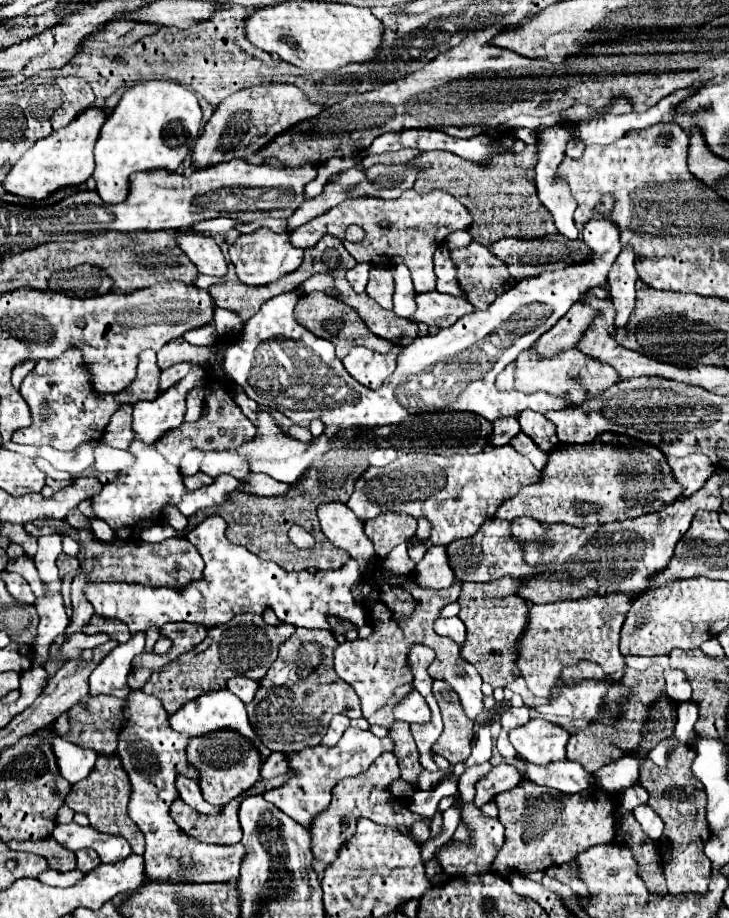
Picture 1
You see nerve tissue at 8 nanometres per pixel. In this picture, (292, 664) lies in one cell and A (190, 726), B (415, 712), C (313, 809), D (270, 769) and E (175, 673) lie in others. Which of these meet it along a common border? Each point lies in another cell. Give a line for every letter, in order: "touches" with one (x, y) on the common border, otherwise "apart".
A: touches (249, 721)
B: apart
C: touches (303, 748)
D: touches (279, 751)
E: touches (277, 654)

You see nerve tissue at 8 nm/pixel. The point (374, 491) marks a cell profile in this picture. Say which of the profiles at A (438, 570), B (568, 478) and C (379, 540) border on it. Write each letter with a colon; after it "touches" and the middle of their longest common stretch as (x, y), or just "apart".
A: touches (435, 546)
B: touches (516, 492)
C: touches (392, 512)

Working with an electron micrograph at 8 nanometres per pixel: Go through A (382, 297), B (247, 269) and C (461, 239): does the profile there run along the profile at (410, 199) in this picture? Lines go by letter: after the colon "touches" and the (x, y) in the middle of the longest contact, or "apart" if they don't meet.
A: touches (381, 265)
B: touches (292, 244)
C: touches (451, 232)

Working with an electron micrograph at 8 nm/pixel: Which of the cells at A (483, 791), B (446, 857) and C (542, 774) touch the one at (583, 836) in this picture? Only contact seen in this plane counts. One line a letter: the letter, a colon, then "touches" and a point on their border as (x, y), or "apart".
A: touches (512, 788)
B: touches (503, 843)
C: touches (557, 788)

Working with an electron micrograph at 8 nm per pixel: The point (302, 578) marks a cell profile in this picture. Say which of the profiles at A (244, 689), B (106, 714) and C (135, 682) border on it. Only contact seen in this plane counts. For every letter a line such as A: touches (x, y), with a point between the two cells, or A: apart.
A: apart
B: touches (108, 695)
C: touches (127, 681)

